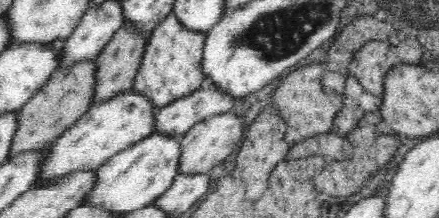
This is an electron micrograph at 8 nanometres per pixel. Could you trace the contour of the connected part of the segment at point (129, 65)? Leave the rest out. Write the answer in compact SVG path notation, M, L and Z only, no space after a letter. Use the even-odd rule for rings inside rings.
M123 24L113 33L110 42L94 59L96 70L93 71L92 104L101 105L103 101L132 88L135 75L140 67L140 59L143 58L144 47L147 46L148 34L149 32L136 32L127 24Z

